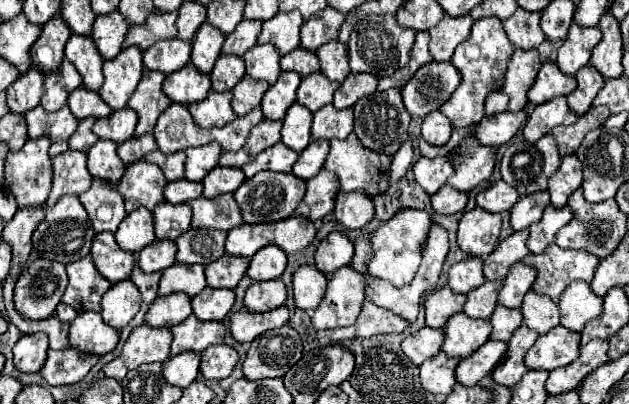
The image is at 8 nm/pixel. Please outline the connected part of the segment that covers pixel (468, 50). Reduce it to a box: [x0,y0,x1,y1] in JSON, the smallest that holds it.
[440,17,516,127]

